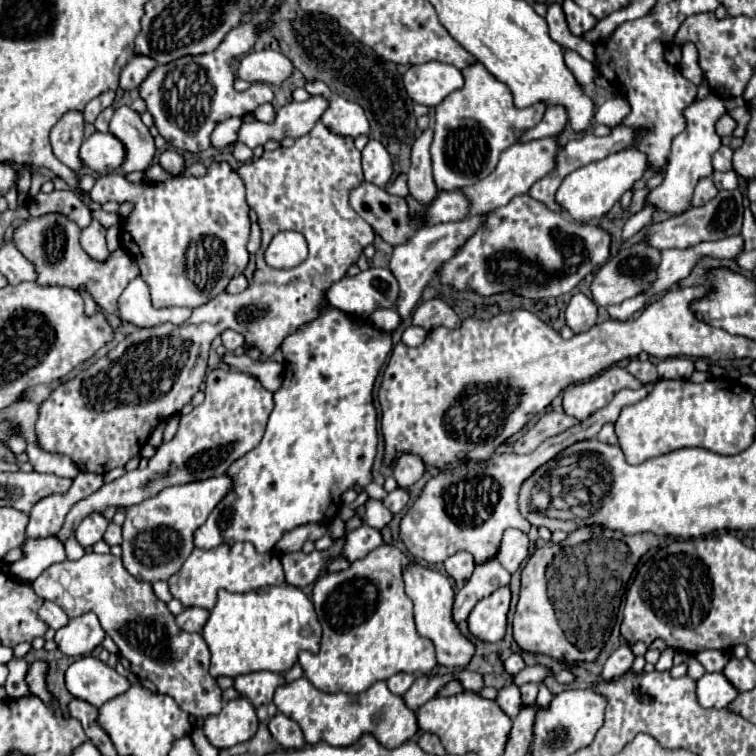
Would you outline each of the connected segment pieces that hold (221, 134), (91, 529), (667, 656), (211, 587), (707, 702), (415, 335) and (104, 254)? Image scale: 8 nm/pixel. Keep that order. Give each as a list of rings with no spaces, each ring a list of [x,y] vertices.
[[[228,118],[228,120],[220,122],[220,124],[214,128],[212,136],[210,136],[212,146],[214,146],[214,148],[224,148],[224,146],[234,144],[234,142],[236,142],[236,132],[238,132],[240,124],[242,124],[240,118]]]
[[[92,512],[92,516],[86,516],[76,528],[76,540],[84,550],[88,550],[92,548],[92,544],[102,540],[106,526],[108,526],[108,520],[100,512]]]
[[[668,647],[666,650],[664,650],[661,653],[659,660],[655,665],[655,669],[657,671],[661,671],[661,672],[670,670],[673,666],[674,653],[675,653],[675,651],[670,647]]]
[[[236,542],[236,544],[220,544],[212,550],[194,548],[188,560],[182,564],[180,572],[176,572],[168,580],[170,594],[182,602],[184,608],[198,606],[204,610],[212,610],[216,604],[216,594],[220,588],[236,594],[252,592],[262,586],[282,586],[284,584],[284,570],[280,564],[278,552],[264,552],[258,554],[250,542]]]
[[[704,674],[696,682],[696,696],[704,708],[724,708],[738,692],[722,674]]]
[[[410,326],[402,334],[402,342],[408,346],[420,346],[424,342],[424,338],[426,338],[426,330],[420,326]]]
[[[94,218],[94,220],[90,222],[90,226],[82,230],[82,236],[80,236],[82,248],[84,248],[84,250],[88,252],[88,256],[90,256],[92,260],[96,260],[96,262],[104,262],[104,260],[108,260],[108,256],[110,256],[110,252],[108,252],[108,248],[106,248],[104,232],[106,232],[106,230],[102,228],[102,224]]]

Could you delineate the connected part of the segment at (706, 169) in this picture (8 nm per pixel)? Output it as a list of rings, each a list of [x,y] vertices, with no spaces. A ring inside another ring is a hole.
[[[708,94],[702,100],[694,100],[688,108],[684,108],[686,128],[672,138],[672,152],[664,170],[664,182],[648,194],[646,204],[652,204],[658,210],[666,210],[670,214],[680,214],[690,208],[696,182],[704,176],[712,176],[712,154],[720,148],[720,136],[716,134],[714,126],[724,112],[724,102],[716,94]]]

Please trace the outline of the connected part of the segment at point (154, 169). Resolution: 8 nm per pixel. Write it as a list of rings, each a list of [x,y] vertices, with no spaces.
[[[152,164],[146,172],[146,178],[150,180],[150,182],[162,182],[162,180],[168,180],[168,178],[172,178],[172,174],[168,174],[168,172],[164,172],[158,164]]]

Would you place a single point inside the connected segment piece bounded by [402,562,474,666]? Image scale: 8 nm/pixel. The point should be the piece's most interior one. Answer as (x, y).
(430, 591)

